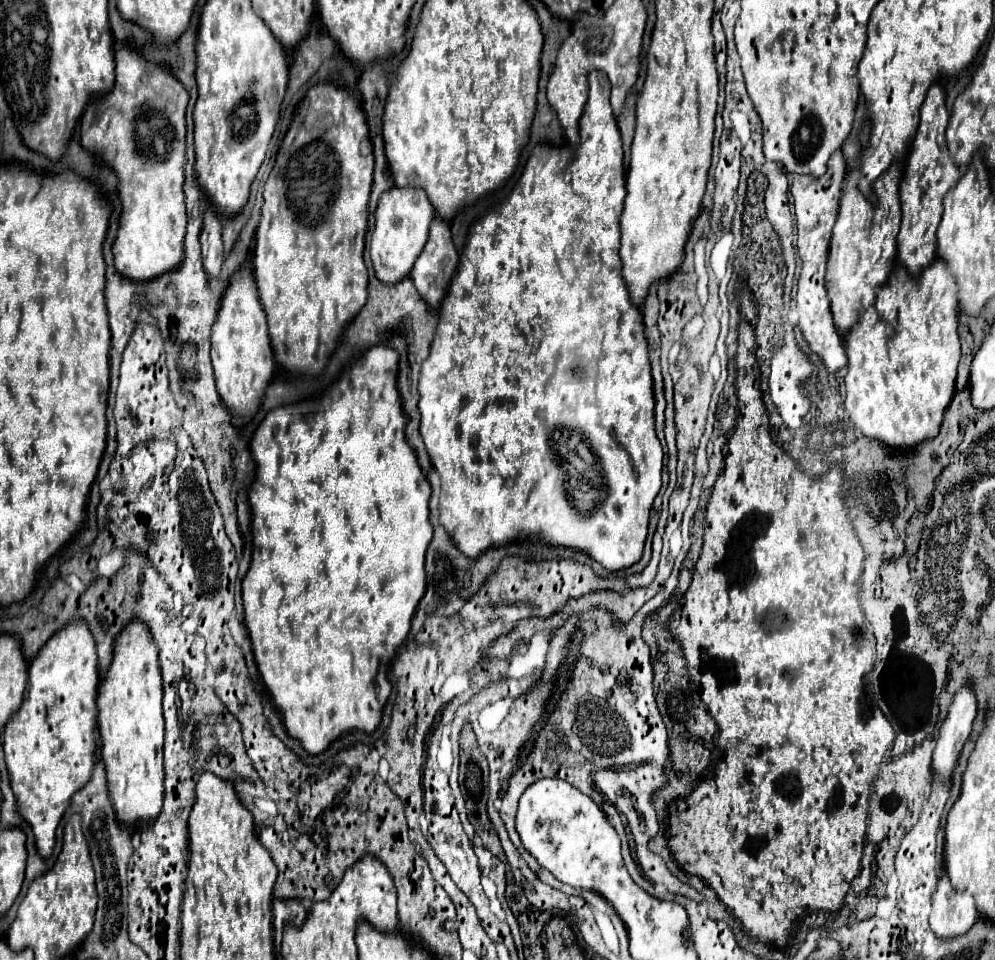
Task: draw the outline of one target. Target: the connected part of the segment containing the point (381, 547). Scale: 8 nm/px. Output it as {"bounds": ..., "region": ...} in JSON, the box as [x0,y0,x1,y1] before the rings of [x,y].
{"bounds":[242,351,434,755],"region":[[[366,351],[362,359],[356,360],[356,365],[346,369],[346,375],[356,379],[354,383],[346,383],[339,378],[334,387],[322,397],[322,407],[314,405],[312,413],[304,413],[304,405],[292,405],[286,413],[268,413],[260,423],[258,431],[252,439],[252,457],[258,465],[256,481],[250,489],[250,505],[252,505],[252,537],[254,537],[254,553],[250,569],[242,581],[244,591],[244,615],[246,627],[252,639],[252,651],[258,665],[258,673],[262,675],[264,687],[278,705],[282,713],[284,727],[290,737],[298,739],[302,747],[318,755],[322,753],[334,739],[338,739],[346,731],[362,729],[372,733],[380,719],[384,705],[390,697],[392,685],[388,681],[388,663],[396,655],[396,647],[388,647],[386,639],[406,639],[410,631],[410,621],[416,613],[416,607],[426,591],[426,571],[424,571],[424,555],[430,545],[434,527],[430,523],[430,483],[422,473],[414,449],[406,443],[404,427],[406,415],[402,411],[402,401],[396,385],[398,373],[398,353],[396,351]]]}

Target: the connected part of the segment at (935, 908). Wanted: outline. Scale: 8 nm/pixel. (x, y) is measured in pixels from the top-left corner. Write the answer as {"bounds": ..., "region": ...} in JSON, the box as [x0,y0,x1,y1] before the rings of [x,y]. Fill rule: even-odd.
{"bounds":[930,873,978,939],"region":[[[942,873],[938,889],[932,899],[930,925],[932,931],[942,939],[964,935],[978,921],[978,911],[970,895],[952,895],[952,885]]]}

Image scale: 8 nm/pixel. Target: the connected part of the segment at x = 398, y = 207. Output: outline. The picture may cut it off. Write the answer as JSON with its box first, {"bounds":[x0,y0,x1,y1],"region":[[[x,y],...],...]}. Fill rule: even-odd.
{"bounds":[370,189,434,283],"region":[[[388,189],[376,209],[376,229],[372,233],[370,257],[374,265],[374,273],[382,283],[398,283],[410,275],[416,257],[428,239],[428,229],[434,219],[434,207],[430,205],[426,193],[422,189]]]}

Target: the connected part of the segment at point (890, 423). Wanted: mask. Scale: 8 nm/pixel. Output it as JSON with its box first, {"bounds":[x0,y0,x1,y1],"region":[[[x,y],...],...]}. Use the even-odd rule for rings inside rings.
{"bounds":[846,259,960,449],"region":[[[942,259],[930,263],[920,277],[910,277],[906,269],[896,265],[886,287],[878,293],[878,315],[888,323],[890,331],[874,331],[872,325],[854,325],[846,335],[848,373],[846,373],[846,409],[856,429],[866,437],[878,439],[894,449],[910,449],[926,439],[934,439],[940,431],[946,407],[954,397],[956,367],[960,359],[956,281]]]}

